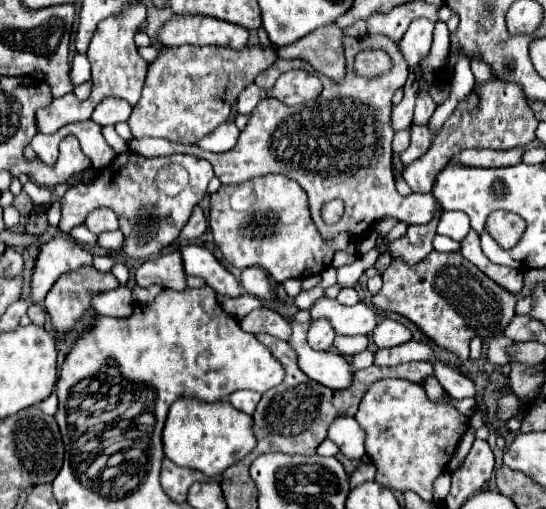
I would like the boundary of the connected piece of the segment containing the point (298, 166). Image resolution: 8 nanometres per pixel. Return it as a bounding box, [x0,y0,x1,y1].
[130,35,436,241]

